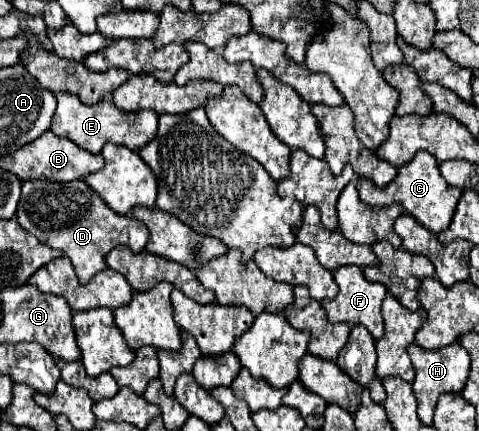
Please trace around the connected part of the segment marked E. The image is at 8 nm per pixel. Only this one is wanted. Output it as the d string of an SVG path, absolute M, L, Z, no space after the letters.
M57 93L57 111L53 115L51 131L55 135L73 139L79 147L91 153L101 153L105 143L117 143L117 145L125 145L129 149L139 151L141 147L145 147L149 141L155 139L157 121L159 121L159 115L151 109L139 111L139 113L127 113L115 107L115 103L109 99L107 101L103 99L103 103L95 103L95 105L83 105L77 95Z

